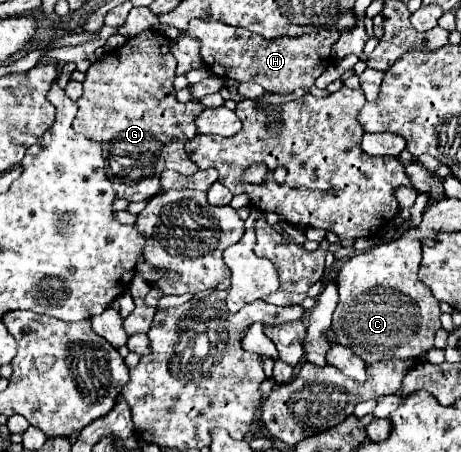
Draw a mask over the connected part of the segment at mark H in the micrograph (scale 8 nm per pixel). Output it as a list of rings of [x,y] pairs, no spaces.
[[[192,20],[186,34],[202,42],[202,58],[214,76],[232,78],[236,82],[256,82],[266,88],[266,92],[274,94],[290,94],[296,88],[312,86],[316,78],[330,66],[330,50],[338,40],[336,30],[322,30],[320,34],[306,34],[300,38],[282,36],[276,40],[266,40],[258,34],[250,34],[250,30],[212,20]]]

